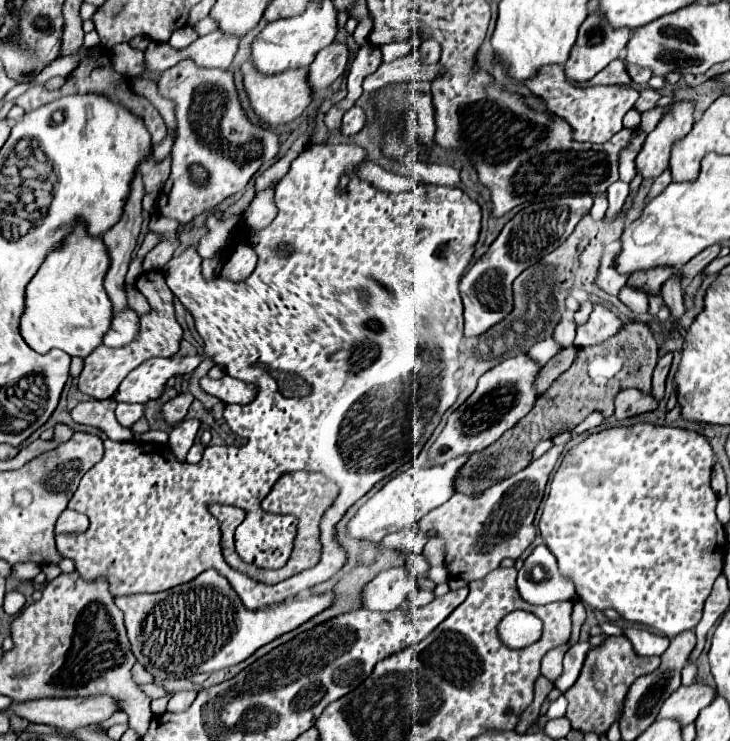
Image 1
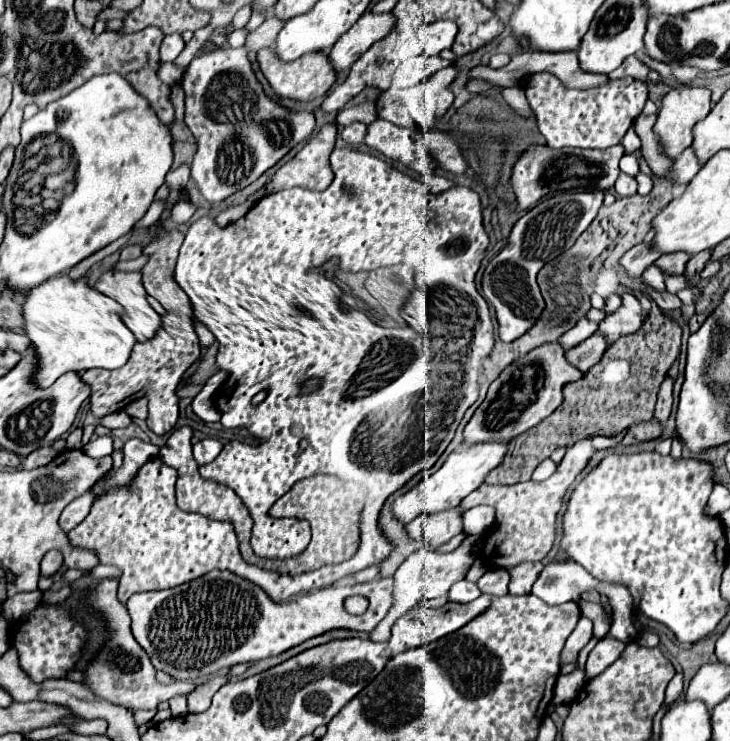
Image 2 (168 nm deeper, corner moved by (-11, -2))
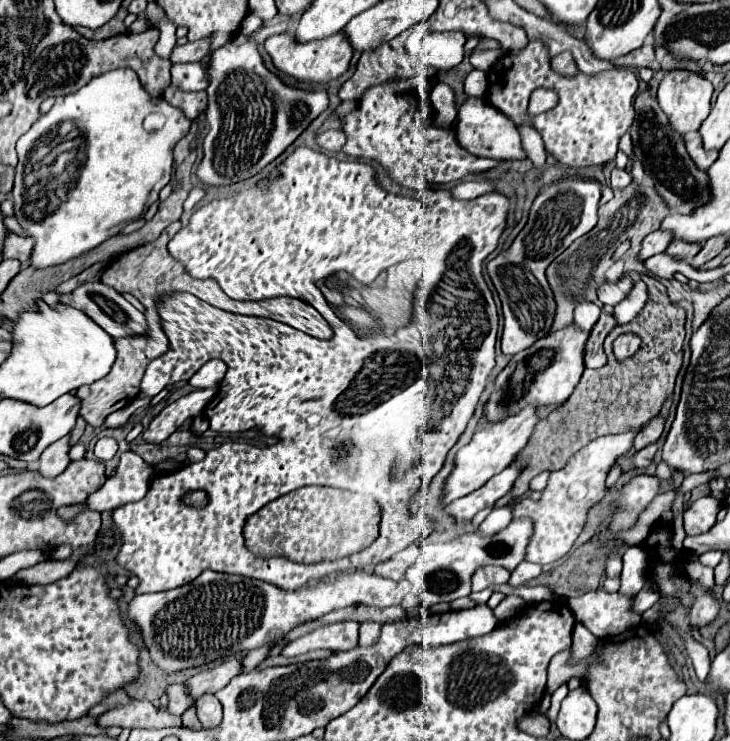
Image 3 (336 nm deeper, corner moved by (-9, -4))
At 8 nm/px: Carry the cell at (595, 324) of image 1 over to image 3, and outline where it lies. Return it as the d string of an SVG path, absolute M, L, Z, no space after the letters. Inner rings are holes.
M637 279L631 293L613 309L613 317L615 317L617 325L625 325L625 323L633 321L639 315L639 311L643 309L645 301L647 301L647 287L641 279Z

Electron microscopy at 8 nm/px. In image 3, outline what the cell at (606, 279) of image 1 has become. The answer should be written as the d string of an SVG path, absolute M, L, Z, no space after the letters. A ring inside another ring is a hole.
M655 231L655 233L647 235L647 237L643 239L641 251L639 251L639 255L645 255L645 257L639 257L639 261L645 261L645 259L649 259L649 257L653 257L653 255L657 255L657 253L663 253L663 251L667 249L669 241L671 241L669 233Z

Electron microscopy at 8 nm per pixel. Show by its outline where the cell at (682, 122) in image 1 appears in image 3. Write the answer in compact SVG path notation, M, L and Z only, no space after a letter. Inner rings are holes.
M669 71L659 85L657 101L663 109L663 113L667 115L671 129L675 133L679 133L681 137L687 137L689 133L697 133L699 125L709 115L711 95L713 95L713 85L707 79L703 79L701 75L689 73L689 71Z

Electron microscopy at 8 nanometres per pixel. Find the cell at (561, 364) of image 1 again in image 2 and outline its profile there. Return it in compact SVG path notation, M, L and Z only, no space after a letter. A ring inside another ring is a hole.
M595 331L591 337L581 341L573 349L569 349L565 355L567 355L569 363L582 373L586 373L595 363L601 361L605 349L607 349L607 341L603 339L603 335L599 335L599 331Z

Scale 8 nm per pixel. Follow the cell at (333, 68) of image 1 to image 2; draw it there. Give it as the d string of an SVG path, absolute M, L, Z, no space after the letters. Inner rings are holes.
M365 11L359 21L339 37L339 41L329 51L329 59L337 71L349 69L375 41L387 37L395 27L395 15Z

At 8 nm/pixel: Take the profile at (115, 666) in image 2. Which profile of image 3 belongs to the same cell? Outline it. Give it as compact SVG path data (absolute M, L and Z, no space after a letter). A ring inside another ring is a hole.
M231 657L227 663L211 669L211 671L203 671L195 677L191 677L185 683L185 693L187 697L191 697L193 701L197 701L201 695L205 693L217 693L219 689L223 689L235 675L239 675L241 663L237 657Z

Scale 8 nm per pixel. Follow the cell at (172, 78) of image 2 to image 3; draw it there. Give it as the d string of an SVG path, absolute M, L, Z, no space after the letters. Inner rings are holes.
M173 63L171 85L181 91L201 91L205 89L205 71L199 63Z

